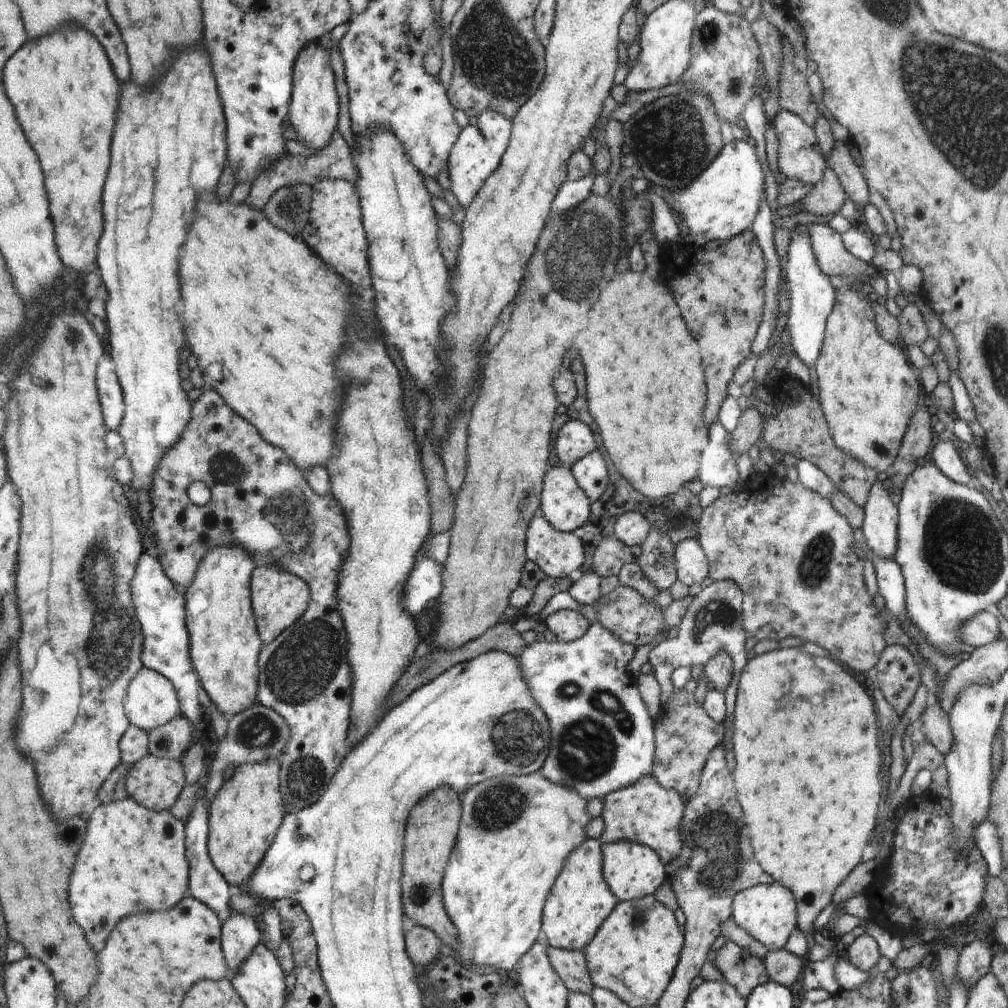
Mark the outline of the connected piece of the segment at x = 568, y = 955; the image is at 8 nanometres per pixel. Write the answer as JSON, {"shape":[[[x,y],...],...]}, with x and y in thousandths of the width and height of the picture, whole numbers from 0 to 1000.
{"shape":[[[540,935],[547,957],[559,971],[565,984],[586,986],[589,984],[589,972],[582,959],[579,943],[564,943],[549,939]]]}

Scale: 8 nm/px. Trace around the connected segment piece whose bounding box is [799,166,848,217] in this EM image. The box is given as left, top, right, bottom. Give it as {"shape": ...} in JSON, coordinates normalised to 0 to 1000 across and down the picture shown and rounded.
{"shape":[[[819,165],[816,178],[811,184],[804,185],[804,188],[793,198],[795,210],[808,212],[812,215],[825,214],[832,210],[840,195],[829,172]]]}

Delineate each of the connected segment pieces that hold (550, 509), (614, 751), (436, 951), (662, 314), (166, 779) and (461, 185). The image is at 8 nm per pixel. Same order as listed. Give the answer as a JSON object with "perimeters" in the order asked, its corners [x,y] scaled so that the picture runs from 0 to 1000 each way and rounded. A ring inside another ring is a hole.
{"perimeters":[[[[560,462],[548,463],[540,473],[539,513],[552,526],[568,529],[585,512],[583,493],[566,465]]],[[[593,617],[587,618],[586,624],[579,628],[578,632],[570,636],[561,638],[544,637],[542,635],[535,636],[522,641],[518,649],[514,652],[517,664],[519,665],[520,673],[523,675],[523,680],[527,682],[528,688],[531,690],[531,695],[535,697],[536,702],[543,708],[547,719],[547,740],[546,746],[543,748],[542,760],[538,760],[535,766],[540,769],[540,772],[549,777],[556,777],[563,781],[567,781],[572,784],[572,787],[579,792],[598,792],[607,785],[612,785],[622,780],[629,779],[635,772],[647,769],[647,764],[650,763],[651,750],[651,725],[650,720],[653,714],[651,708],[647,708],[647,704],[643,704],[643,696],[639,696],[639,688],[635,688],[635,681],[632,680],[632,672],[627,670],[627,653],[631,642],[628,639],[619,637],[618,634],[608,630],[598,619]]],[[[405,917],[403,920],[404,945],[413,958],[424,960],[436,948],[439,935],[426,921]]],[[[623,270],[609,276],[609,292],[617,290],[623,290],[619,292],[621,304],[615,306],[617,310],[587,308],[587,323],[571,335],[571,345],[581,363],[585,411],[595,425],[605,456],[628,482],[627,488],[651,496],[673,488],[677,480],[685,479],[692,472],[694,450],[702,440],[698,365],[692,349],[693,340],[685,333],[675,313],[675,306],[657,282],[638,271]]],[[[147,749],[130,762],[126,783],[135,796],[159,806],[169,805],[187,780],[185,758],[180,753]]],[[[482,108],[473,115],[471,125],[460,126],[458,135],[447,149],[446,159],[443,161],[447,189],[458,205],[461,206],[467,202],[480,180],[496,165],[496,160],[505,142],[508,124],[509,120],[498,112]]]]}

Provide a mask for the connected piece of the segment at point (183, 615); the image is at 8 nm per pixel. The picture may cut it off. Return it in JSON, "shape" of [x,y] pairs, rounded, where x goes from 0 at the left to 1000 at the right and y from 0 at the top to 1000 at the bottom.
{"shape":[[[145,548],[140,554],[137,568],[135,568],[133,580],[134,600],[145,633],[145,641],[142,645],[142,656],[145,662],[155,664],[159,669],[164,669],[174,677],[178,685],[179,696],[182,700],[182,708],[187,711],[192,721],[202,724],[202,718],[206,716],[206,706],[198,694],[198,685],[201,677],[199,669],[194,665],[190,653],[190,630],[187,621],[186,590],[177,587],[175,578],[165,567],[162,558],[153,552],[152,548]]]}

